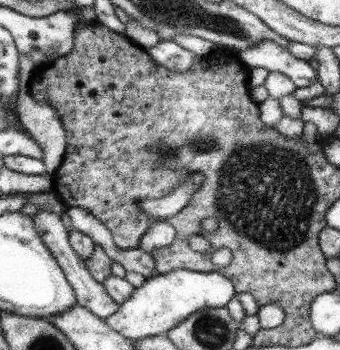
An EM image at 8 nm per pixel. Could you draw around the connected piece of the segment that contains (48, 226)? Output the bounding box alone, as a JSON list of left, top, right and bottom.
[31,210,119,320]

